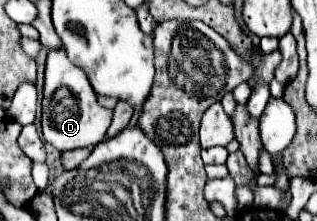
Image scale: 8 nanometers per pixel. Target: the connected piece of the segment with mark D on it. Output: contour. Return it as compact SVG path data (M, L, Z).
M49 50L47 54L47 66L45 66L45 86L43 86L43 136L45 140L55 146L57 150L65 152L65 150L75 150L75 148L93 148L95 144L99 144L101 140L105 140L107 136L107 128L111 126L111 114L113 110L99 106L97 96L89 84L89 80L85 78L83 70L79 70L77 66L71 64L71 60L67 58L65 50Z

